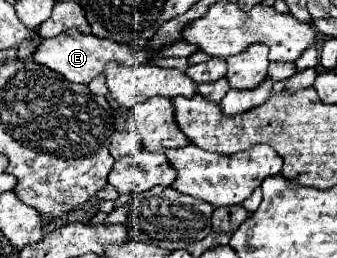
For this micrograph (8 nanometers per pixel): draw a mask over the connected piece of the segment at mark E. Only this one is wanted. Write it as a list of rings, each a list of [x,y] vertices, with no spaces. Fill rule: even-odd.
[[[68,29],[66,33],[52,37],[52,39],[40,39],[40,45],[36,53],[32,55],[32,61],[42,63],[46,67],[52,67],[52,71],[58,71],[72,83],[84,83],[88,85],[96,75],[104,73],[106,63],[116,61],[120,65],[140,65],[148,63],[148,55],[142,49],[130,47],[128,43],[116,43],[112,39],[100,39],[94,35],[82,35],[76,29]]]

